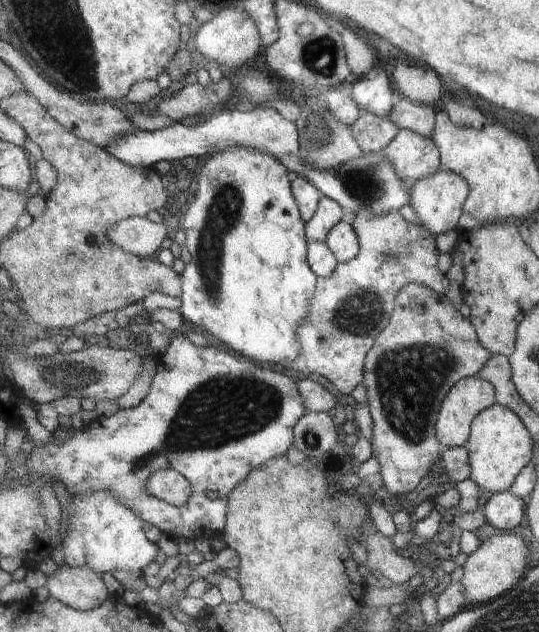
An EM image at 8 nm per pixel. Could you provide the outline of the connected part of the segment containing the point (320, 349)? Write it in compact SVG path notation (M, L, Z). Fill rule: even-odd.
M369 208L351 217L351 221L359 236L360 254L350 262L339 262L332 276L318 278L309 319L297 332L301 346L300 356L295 361L286 361L282 364L282 368L293 369L299 375L321 374L344 394L352 394L360 384L363 384L367 354L375 346L381 332L388 326L399 292L410 283L422 283L444 295L448 283L444 276L445 272L438 268L440 251L434 241L435 236L427 228L407 222L399 211L377 215Z

